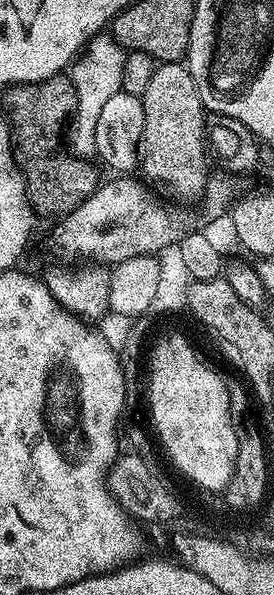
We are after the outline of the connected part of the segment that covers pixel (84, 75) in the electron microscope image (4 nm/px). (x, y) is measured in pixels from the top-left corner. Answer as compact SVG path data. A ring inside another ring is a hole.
M99 33L71 62L68 74L76 89L76 109L72 116L72 126L68 131L68 143L75 152L96 152L96 121L100 118L105 103L111 97L116 97L116 93L122 90L126 53L126 48L114 38L113 34Z

